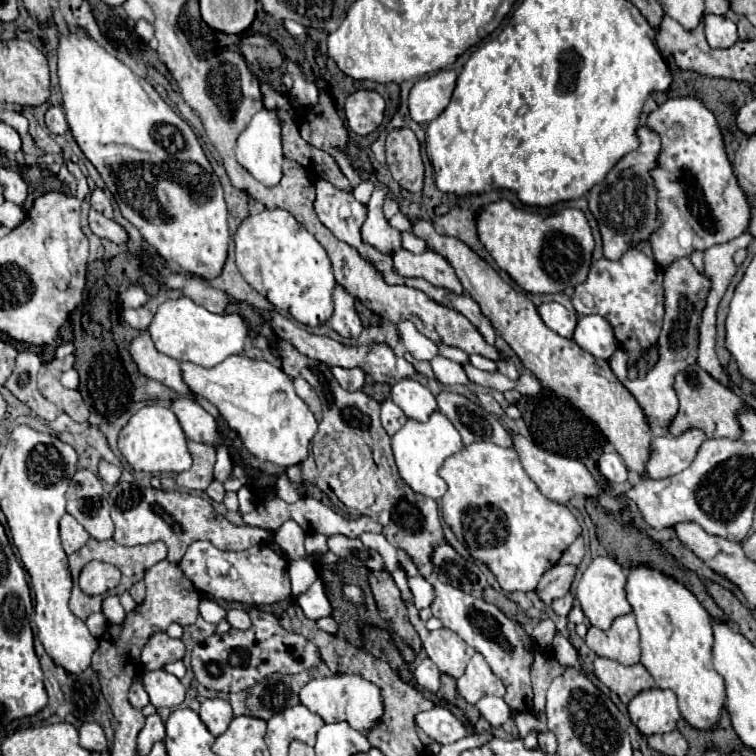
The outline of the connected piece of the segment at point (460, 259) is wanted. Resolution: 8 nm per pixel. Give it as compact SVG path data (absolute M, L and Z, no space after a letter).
M421 218L413 222L413 234L423 238L431 250L439 252L449 260L463 288L479 302L481 310L485 310L485 316L493 322L493 328L505 338L505 342L515 350L519 360L539 378L539 382L551 388L557 396L563 396L569 402L573 402L573 406L577 406L587 418L591 418L601 428L601 432L607 436L613 448L621 454L625 466L633 472L639 472L639 476L645 476L645 466L651 456L649 442L653 438L653 432L639 402L615 378L609 364L605 360L591 356L573 340L561 338L559 334L549 330L541 320L535 304L523 292L511 288L485 260L481 260L461 240L437 234L433 224Z

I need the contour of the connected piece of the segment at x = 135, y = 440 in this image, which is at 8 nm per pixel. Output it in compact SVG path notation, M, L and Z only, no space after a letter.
M157 404L143 406L131 420L121 428L117 448L121 450L123 458L131 464L137 472L151 472L151 474L165 474L165 472L183 472L189 470L193 464L193 458L187 450L187 438L179 426L177 416Z

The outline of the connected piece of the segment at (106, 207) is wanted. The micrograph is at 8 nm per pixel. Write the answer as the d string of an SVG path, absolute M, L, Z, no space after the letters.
M95 188L95 190L93 190L89 202L91 202L91 208L95 208L95 210L101 212L101 214L105 214L107 218L113 218L113 206L111 206L109 198L105 196L105 192L103 192L101 188Z

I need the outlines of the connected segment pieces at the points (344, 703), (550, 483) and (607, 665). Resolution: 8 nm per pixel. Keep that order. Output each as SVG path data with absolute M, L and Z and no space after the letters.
M335 674L329 678L317 678L307 682L299 692L299 702L305 704L313 714L321 716L325 722L349 722L351 728L359 732L367 732L383 714L383 700L381 692L375 684L363 680L361 676L347 676Z
M511 434L513 438L513 448L519 454L519 460L525 468L525 472L529 474L529 478L539 486L539 490L553 502L561 502L567 504L573 496L583 494L583 496L599 496L599 486L593 480L593 476L589 474L589 470L585 468L583 462L573 460L573 458L565 458L559 454L551 454L551 452L543 452L541 448L537 448L529 438L521 436L521 434Z
M597 658L593 666L595 666L595 676L607 688L617 692L617 696L621 698L623 704L627 704L641 690L649 690L655 686L651 674L645 670L643 664L623 666L609 658Z

